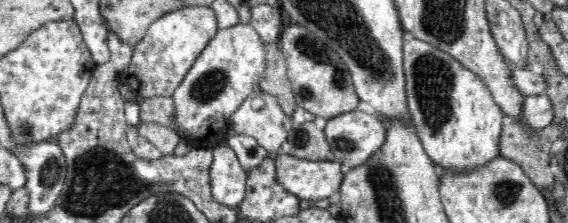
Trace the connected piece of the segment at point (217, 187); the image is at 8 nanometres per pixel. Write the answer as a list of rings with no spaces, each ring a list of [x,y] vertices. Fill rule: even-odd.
[[[228,144],[213,147],[209,172],[210,191],[219,204],[240,206],[244,200],[248,173]]]

